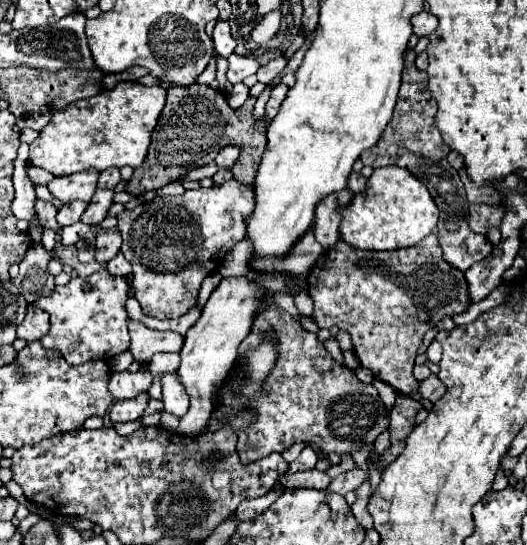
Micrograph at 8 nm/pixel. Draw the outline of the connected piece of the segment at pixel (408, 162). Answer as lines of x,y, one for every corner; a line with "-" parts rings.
408,49
406,51
406,65
402,73
402,87
398,93
398,103
392,115
392,121
384,129
380,141
376,143
376,149
370,149
368,155
362,155
362,163
370,167
386,167
386,165
396,165
408,169
418,181
422,181
430,195
434,197
438,209
440,209
440,221
438,221
438,241
444,251
444,259
450,265
456,265
460,271
466,271
472,263
484,259
488,253
492,253
492,243
480,235
474,233
468,225
468,199
464,193
464,185
458,177
458,171
450,167
446,161
450,149
444,145
440,131
434,125
434,115
436,115
436,99
430,95
428,89
428,75
426,71
416,69
414,59
416,51

